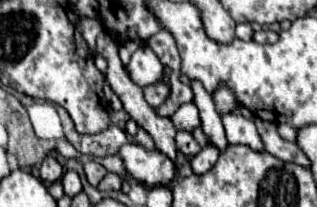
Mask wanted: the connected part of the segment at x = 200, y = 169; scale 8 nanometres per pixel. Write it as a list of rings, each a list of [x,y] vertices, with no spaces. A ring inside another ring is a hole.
[[[205,146],[205,148],[191,160],[191,168],[193,168],[193,172],[195,172],[197,176],[201,176],[201,174],[209,172],[209,170],[215,166],[217,158],[219,158],[219,150],[215,150],[213,146]]]

